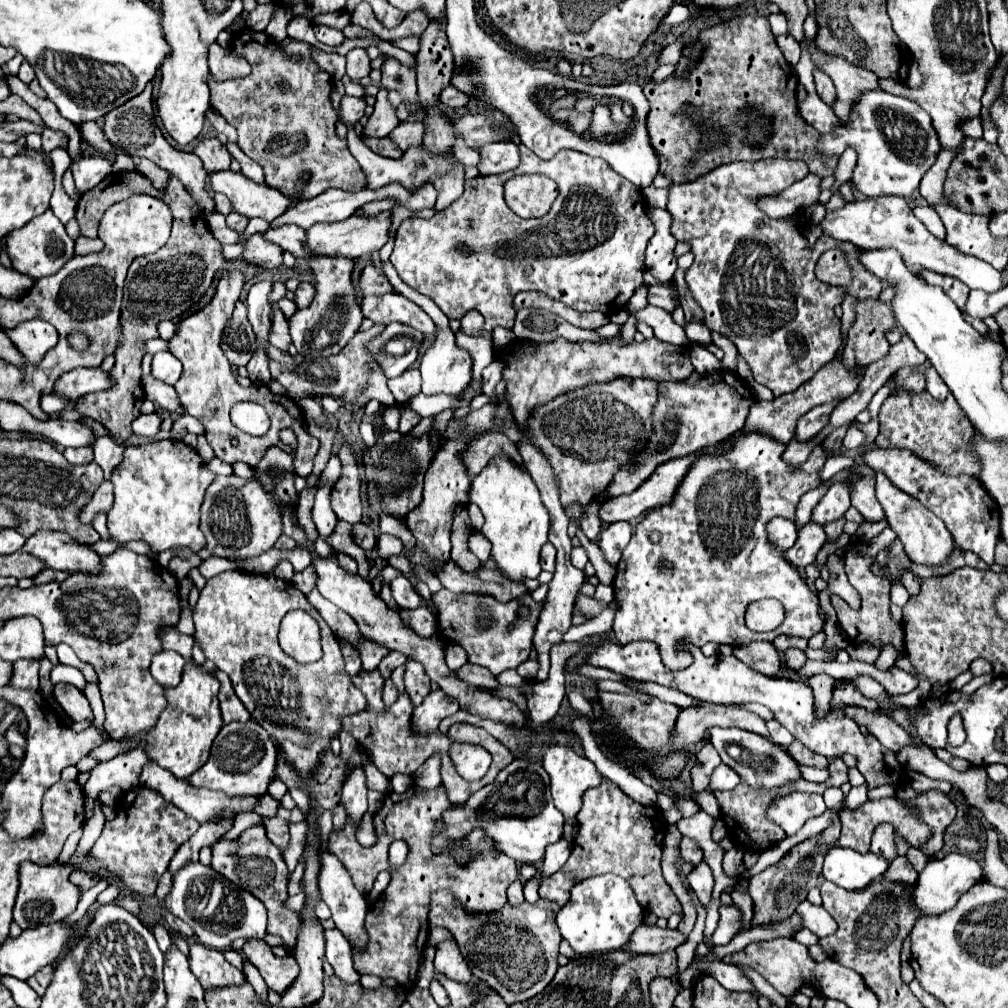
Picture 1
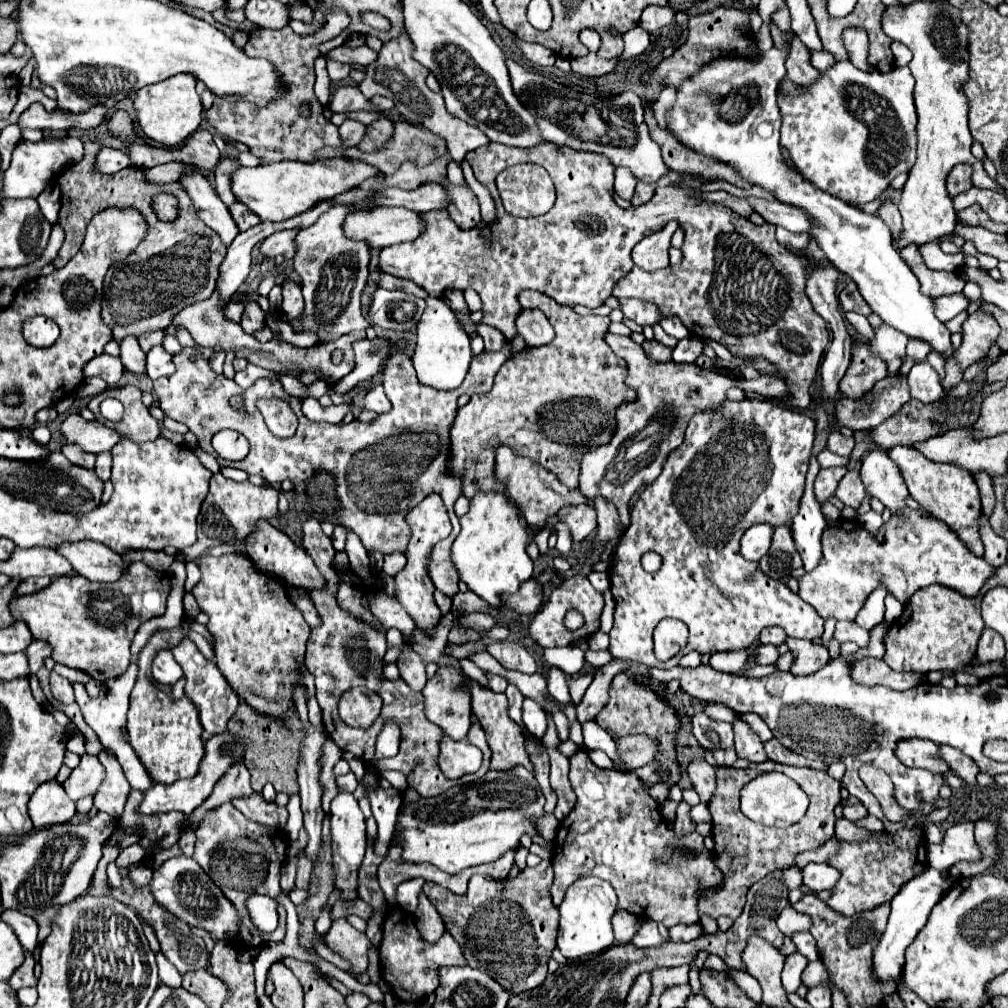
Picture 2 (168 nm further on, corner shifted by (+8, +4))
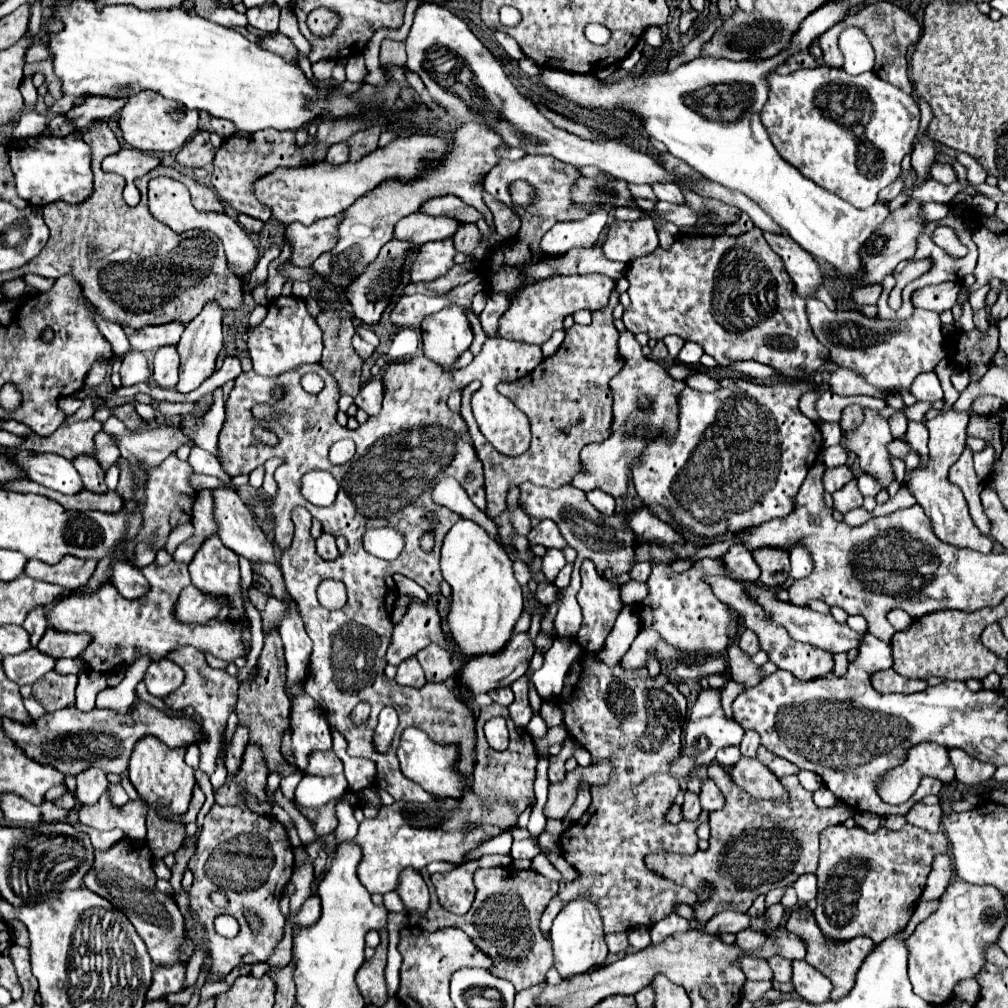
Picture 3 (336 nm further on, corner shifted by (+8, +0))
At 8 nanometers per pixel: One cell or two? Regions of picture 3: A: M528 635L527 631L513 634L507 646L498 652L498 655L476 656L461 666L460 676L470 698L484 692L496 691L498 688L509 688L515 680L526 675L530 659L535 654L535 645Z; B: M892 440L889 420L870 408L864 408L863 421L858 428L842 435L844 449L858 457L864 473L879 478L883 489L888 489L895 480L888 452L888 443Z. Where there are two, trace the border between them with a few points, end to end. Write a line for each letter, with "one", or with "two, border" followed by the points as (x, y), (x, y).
A: one
B: one

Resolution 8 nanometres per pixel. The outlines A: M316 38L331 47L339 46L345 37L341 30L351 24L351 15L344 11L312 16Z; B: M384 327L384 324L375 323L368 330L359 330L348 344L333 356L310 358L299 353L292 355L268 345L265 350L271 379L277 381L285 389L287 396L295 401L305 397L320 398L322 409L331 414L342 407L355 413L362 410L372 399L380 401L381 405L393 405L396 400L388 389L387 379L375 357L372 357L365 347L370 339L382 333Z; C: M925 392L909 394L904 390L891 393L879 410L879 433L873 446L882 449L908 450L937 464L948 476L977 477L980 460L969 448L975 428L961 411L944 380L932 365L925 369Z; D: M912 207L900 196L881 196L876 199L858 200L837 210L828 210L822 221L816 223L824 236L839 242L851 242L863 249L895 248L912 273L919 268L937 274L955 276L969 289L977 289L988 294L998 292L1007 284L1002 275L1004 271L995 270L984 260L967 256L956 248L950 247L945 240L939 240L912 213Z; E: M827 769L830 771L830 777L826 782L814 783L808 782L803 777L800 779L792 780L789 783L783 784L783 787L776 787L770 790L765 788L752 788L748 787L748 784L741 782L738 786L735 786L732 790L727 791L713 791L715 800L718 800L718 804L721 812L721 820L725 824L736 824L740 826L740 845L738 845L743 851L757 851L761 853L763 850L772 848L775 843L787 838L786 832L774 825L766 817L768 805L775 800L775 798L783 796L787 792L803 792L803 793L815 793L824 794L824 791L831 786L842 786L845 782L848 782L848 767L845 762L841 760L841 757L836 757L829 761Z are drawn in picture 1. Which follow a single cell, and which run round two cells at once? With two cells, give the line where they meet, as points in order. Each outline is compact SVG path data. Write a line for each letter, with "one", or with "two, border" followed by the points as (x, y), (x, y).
A: two, border (313, 23), (325, 23), (340, 30)
B: two, border (320, 398), (326, 394), (340, 397), (344, 401), (345, 406)
C: two, border (925, 391), (939, 400), (950, 395)
D: one
E: one

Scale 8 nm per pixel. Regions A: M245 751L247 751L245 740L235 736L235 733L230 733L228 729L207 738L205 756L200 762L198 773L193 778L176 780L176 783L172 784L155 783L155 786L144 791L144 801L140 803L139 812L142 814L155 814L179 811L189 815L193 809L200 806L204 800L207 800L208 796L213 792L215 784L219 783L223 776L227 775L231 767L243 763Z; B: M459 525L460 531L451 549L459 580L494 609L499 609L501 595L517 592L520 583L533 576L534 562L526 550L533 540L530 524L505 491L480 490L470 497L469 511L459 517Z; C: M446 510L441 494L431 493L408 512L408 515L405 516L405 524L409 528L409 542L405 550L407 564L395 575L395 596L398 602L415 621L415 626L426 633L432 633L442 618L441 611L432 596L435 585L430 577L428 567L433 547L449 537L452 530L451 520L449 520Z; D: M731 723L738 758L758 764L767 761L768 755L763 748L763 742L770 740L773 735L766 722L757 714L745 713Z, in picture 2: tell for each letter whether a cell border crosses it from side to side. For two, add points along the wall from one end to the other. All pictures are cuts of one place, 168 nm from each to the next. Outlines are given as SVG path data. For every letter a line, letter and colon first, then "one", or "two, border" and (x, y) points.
A: one
B: one
C: one
D: two, border (739, 716), (748, 724), (762, 743)

